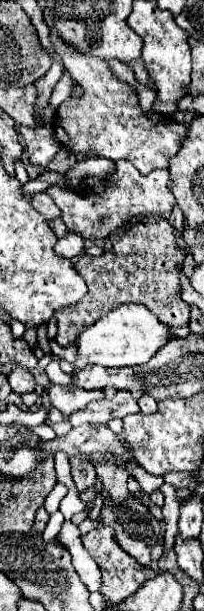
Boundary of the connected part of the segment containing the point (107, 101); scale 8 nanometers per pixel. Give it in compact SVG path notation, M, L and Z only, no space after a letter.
M50 31L50 43L60 55L70 77L78 81L84 89L84 95L80 99L66 99L58 107L58 119L54 121L54 133L60 145L72 153L92 151L112 161L128 159L144 175L154 169L166 169L168 159L178 153L184 141L186 127L162 115L156 121L150 119L150 115L144 115L134 89L128 83L118 81L108 69L108 65L100 61L98 57L80 53L76 47L64 43L62 37L54 31Z

